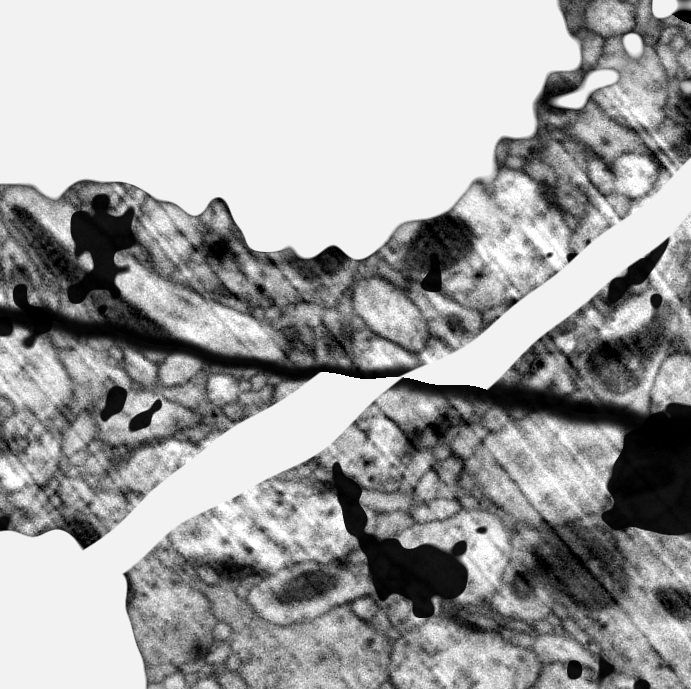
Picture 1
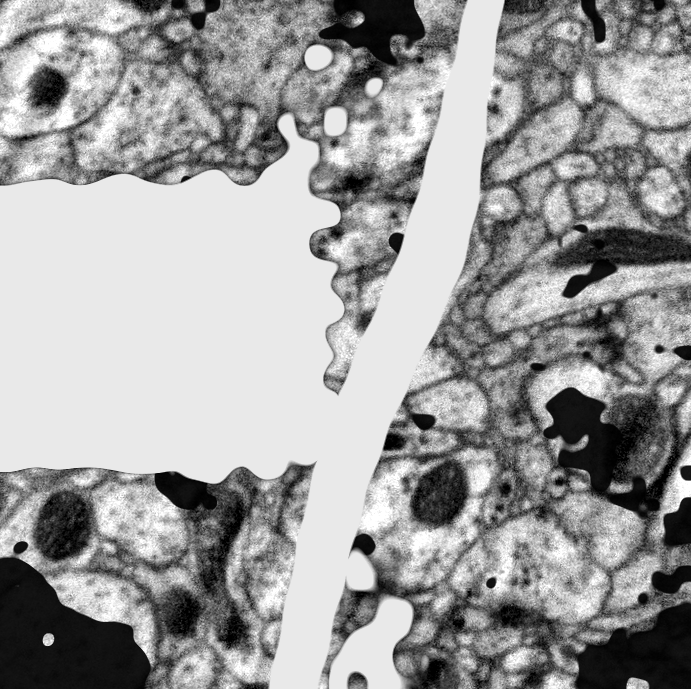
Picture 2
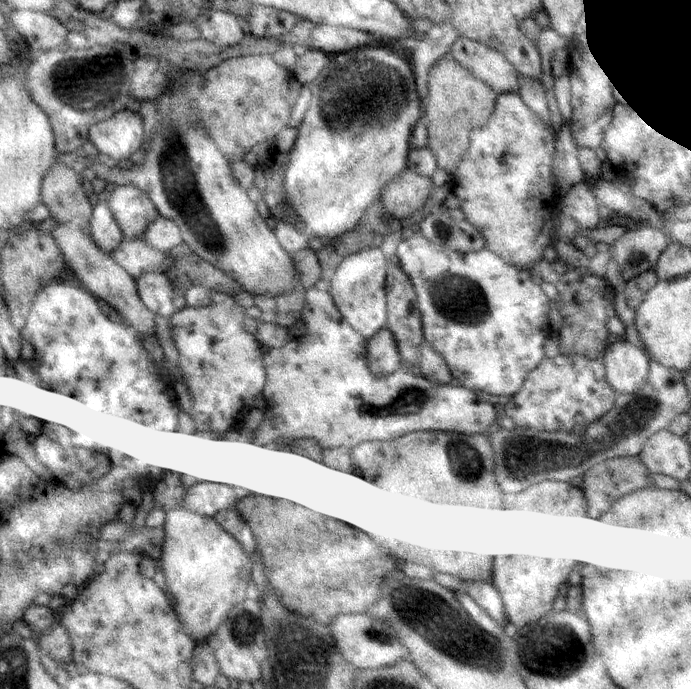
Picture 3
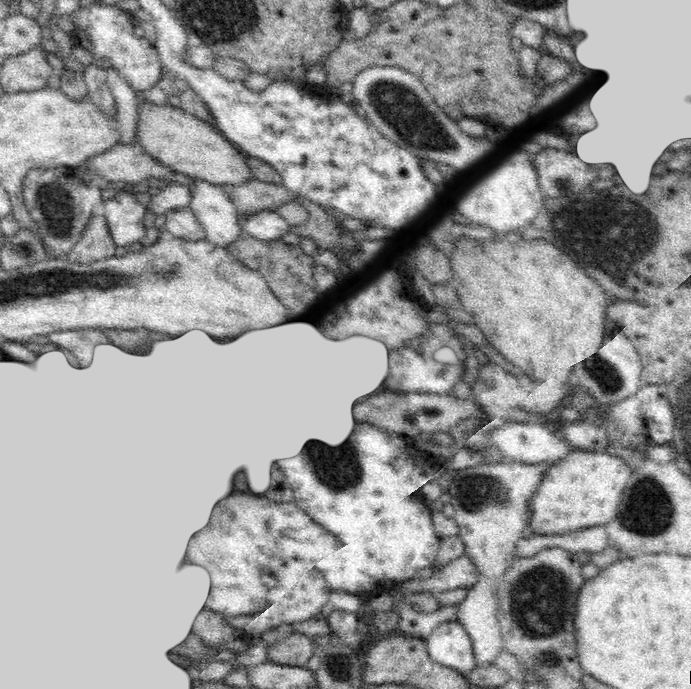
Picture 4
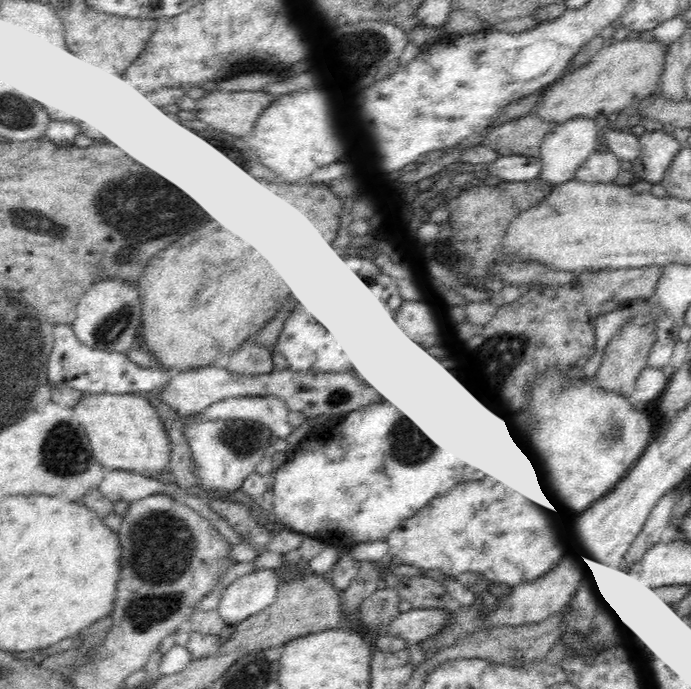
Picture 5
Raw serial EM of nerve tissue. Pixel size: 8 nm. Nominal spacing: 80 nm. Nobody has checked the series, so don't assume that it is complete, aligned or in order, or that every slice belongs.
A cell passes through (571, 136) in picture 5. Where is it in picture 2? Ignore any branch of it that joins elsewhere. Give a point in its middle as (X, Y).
(559, 213)

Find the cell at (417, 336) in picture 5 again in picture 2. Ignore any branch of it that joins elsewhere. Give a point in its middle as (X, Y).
(460, 405)

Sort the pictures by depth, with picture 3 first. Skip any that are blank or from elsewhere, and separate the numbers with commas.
3, 2, 1, 4, 5

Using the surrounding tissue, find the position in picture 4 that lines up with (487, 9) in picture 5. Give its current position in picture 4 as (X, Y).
(283, 64)

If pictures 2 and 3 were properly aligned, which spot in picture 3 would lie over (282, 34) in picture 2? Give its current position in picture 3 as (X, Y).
(29, 507)

